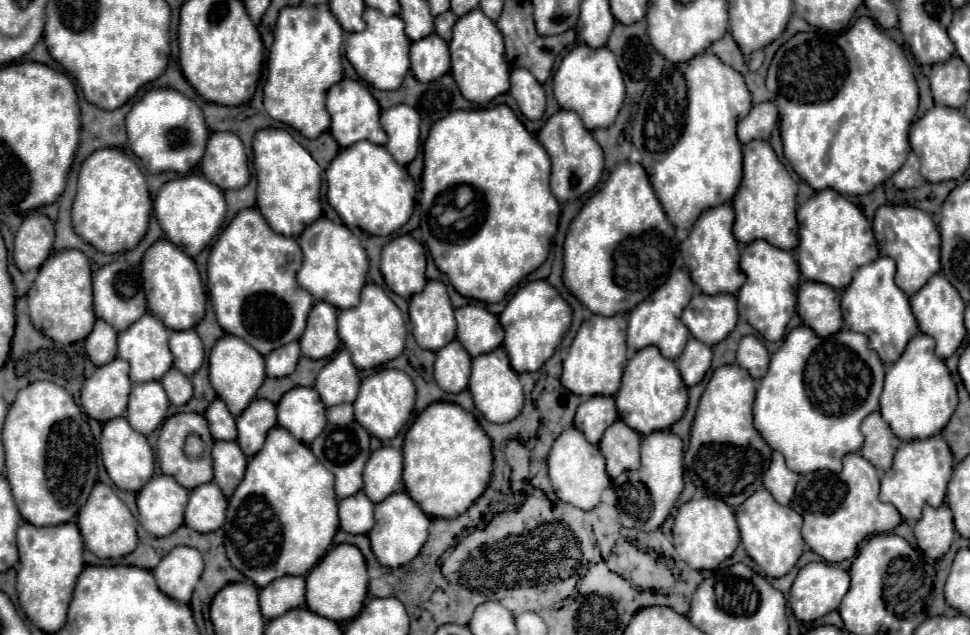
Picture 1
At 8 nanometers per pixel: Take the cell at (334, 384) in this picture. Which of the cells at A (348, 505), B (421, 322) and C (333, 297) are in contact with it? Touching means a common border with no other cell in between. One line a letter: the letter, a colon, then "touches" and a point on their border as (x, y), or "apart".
A: apart
B: apart
C: apart

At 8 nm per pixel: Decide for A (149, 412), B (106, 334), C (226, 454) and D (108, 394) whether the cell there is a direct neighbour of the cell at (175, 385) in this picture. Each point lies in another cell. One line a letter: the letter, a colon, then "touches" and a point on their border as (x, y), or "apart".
A: touches (165, 391)
B: apart
C: apart
D: apart

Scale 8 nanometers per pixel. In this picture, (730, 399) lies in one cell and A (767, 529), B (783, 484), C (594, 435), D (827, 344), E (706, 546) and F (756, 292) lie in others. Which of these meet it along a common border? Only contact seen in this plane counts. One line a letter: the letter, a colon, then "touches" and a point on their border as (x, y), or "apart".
A: touches (747, 498)
B: touches (766, 469)
C: apart
D: touches (753, 422)
E: touches (718, 498)
F: apart

